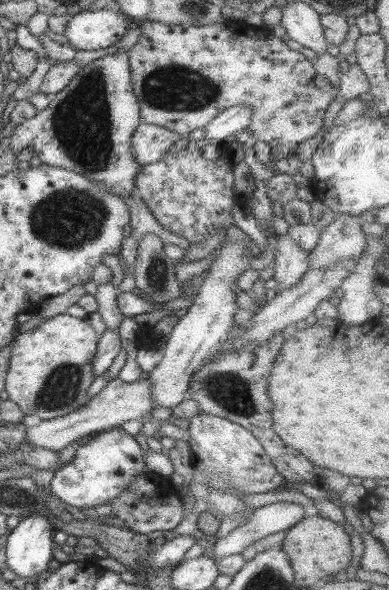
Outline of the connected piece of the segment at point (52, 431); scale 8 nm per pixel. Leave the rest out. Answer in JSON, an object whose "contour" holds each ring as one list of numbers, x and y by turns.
{"contour":[[118,377,109,381,108,384,78,410,65,414,58,418,51,418,35,425,26,427,27,436,24,443,38,445,57,453,68,444,74,443,78,438,88,436,92,432,106,432,114,428,121,428,124,422,130,420,143,420,146,414,155,407,152,398,151,383,149,380,139,380,127,383]]}

